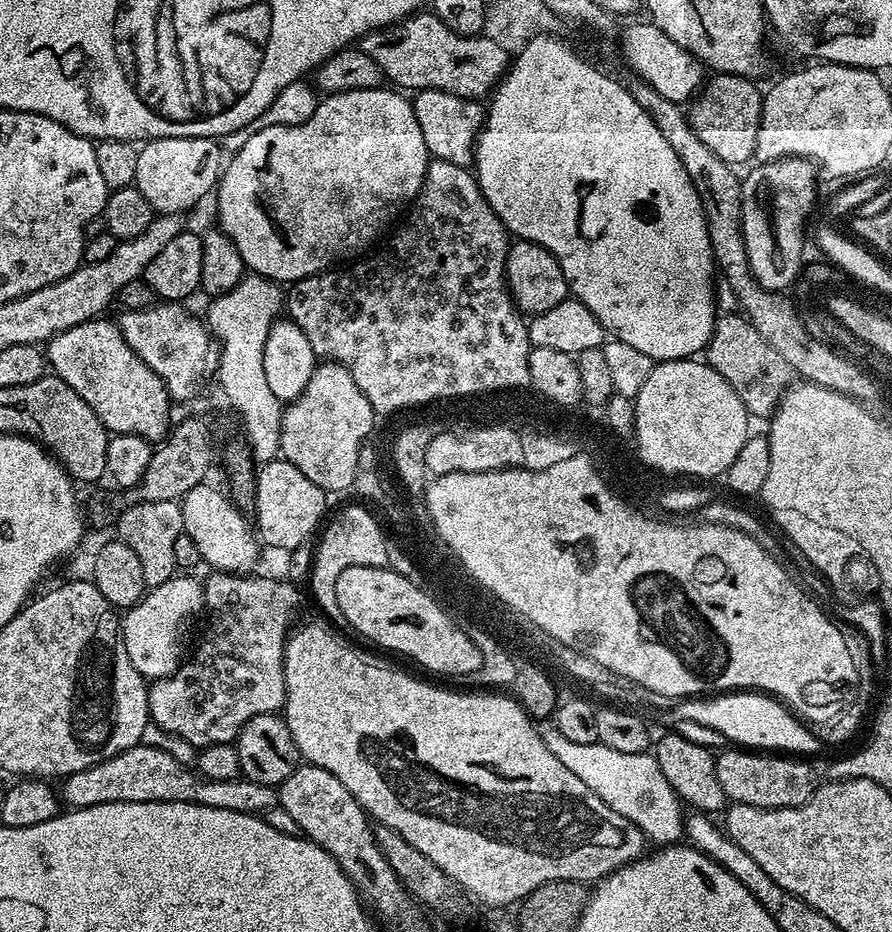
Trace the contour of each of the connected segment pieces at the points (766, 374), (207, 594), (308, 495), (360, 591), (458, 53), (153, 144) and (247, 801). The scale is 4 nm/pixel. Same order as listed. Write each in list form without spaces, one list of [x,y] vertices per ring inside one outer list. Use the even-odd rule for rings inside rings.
[[[743,314],[717,315],[716,324],[712,327],[712,337],[706,349],[706,363],[730,386],[734,386],[734,394],[742,398],[742,406],[746,406],[749,417],[771,417],[780,407],[780,399],[788,391],[794,380],[794,373],[790,362],[754,330],[748,317]]]
[[[217,572],[211,573],[209,580],[203,581],[204,586],[204,608],[206,616],[208,612],[208,633],[204,636],[204,641],[196,648],[196,653],[189,655],[181,663],[180,669],[174,674],[170,674],[161,680],[153,680],[148,684],[148,715],[151,723],[162,726],[164,732],[178,734],[178,738],[186,738],[192,747],[199,750],[206,746],[215,744],[231,744],[239,736],[242,726],[250,722],[258,714],[276,714],[283,709],[284,699],[286,698],[286,682],[284,681],[284,643],[288,640],[293,631],[296,620],[296,607],[300,604],[300,592],[295,583],[287,579],[271,580],[268,576],[256,576],[257,574],[237,574],[235,572]]]
[[[283,458],[261,463],[255,477],[256,524],[254,520],[254,528],[258,533],[259,543],[264,546],[269,544],[272,548],[291,550],[302,546],[302,542],[312,540],[314,533],[321,527],[322,521],[325,519],[326,493],[324,489],[319,488],[314,482],[310,482],[310,478],[306,478],[306,474],[302,474],[302,470],[298,470],[298,466],[294,466]]]
[[[350,566],[338,574],[338,610],[343,623],[348,623],[360,636],[373,640],[375,647],[389,648],[392,652],[401,652],[409,656],[416,664],[421,664],[428,672],[437,672],[443,678],[450,678],[454,672],[468,672],[475,664],[480,664],[478,646],[472,641],[472,637],[466,635],[459,625],[446,613],[442,606],[430,596],[414,586],[409,577],[400,572],[392,572],[391,567],[371,568],[370,566]]]
[[[431,10],[417,11],[407,16],[405,20],[398,20],[394,24],[387,24],[385,28],[375,28],[373,32],[367,32],[359,41],[358,47],[366,54],[370,54],[374,62],[378,62],[389,85],[400,90],[433,88],[446,94],[458,94],[463,100],[480,100],[487,97],[503,80],[510,63],[510,52],[497,42],[492,42],[483,34],[463,36],[461,32],[450,30],[450,26],[446,26],[446,22],[439,20],[436,13]]]
[[[158,138],[139,145],[134,187],[150,202],[153,213],[180,216],[215,189],[222,171],[220,148],[213,138]]]
[[[138,743],[130,750],[109,760],[98,762],[72,776],[63,777],[62,800],[69,809],[89,808],[110,802],[190,802],[218,810],[234,810],[263,814],[277,807],[278,792],[271,784],[254,782],[247,778],[230,782],[205,780],[191,767],[170,758],[166,750]]]

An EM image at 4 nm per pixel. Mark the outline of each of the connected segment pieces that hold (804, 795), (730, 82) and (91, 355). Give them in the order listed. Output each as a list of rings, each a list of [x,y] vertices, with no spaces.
[[[724,750],[716,756],[718,782],[722,782],[722,790],[729,801],[737,804],[749,804],[759,808],[796,808],[812,797],[818,787],[818,779],[804,758],[789,758],[784,754],[761,754],[756,750]]]
[[[712,74],[696,93],[687,109],[686,115],[694,134],[707,146],[714,150],[722,162],[733,166],[741,166],[756,155],[758,142],[758,126],[764,105],[761,89],[756,89],[757,81],[747,76],[726,76]]]
[[[104,319],[87,320],[52,337],[46,344],[47,363],[51,371],[60,376],[62,382],[66,382],[66,386],[70,386],[70,390],[74,390],[74,394],[78,394],[78,398],[82,398],[82,402],[86,402],[90,410],[94,410],[94,414],[98,414],[100,421],[108,427],[109,433],[134,434],[149,442],[163,441],[170,431],[168,411],[174,407],[166,386],[162,378],[158,378],[158,374],[154,374],[154,370],[150,370],[150,366],[142,362],[137,352],[130,350],[119,327],[113,321],[111,324]]]

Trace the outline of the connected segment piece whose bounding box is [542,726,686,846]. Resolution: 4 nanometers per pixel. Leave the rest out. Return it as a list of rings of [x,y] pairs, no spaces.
[[[555,726],[545,727],[542,735],[546,746],[550,746],[550,754],[554,754],[566,770],[582,778],[582,782],[586,782],[586,786],[590,786],[590,790],[594,790],[614,814],[622,814],[622,818],[634,822],[649,841],[657,840],[657,845],[667,846],[684,836],[685,809],[670,782],[666,782],[666,774],[662,774],[655,755],[648,752],[622,754],[599,742],[570,742],[570,738],[562,738]]]

